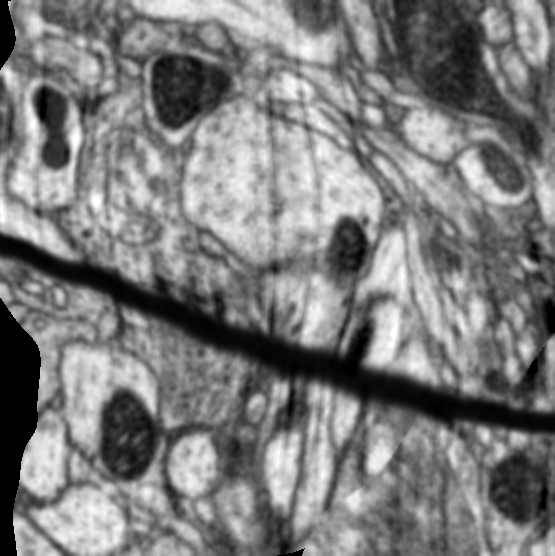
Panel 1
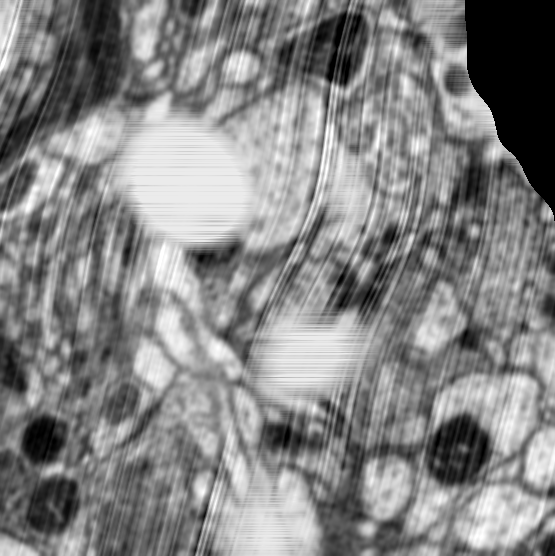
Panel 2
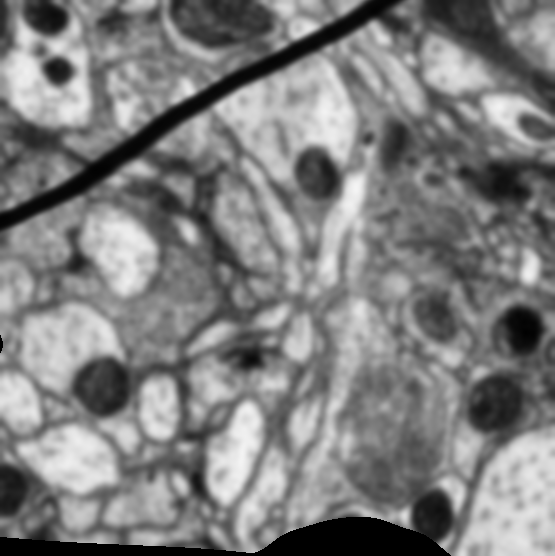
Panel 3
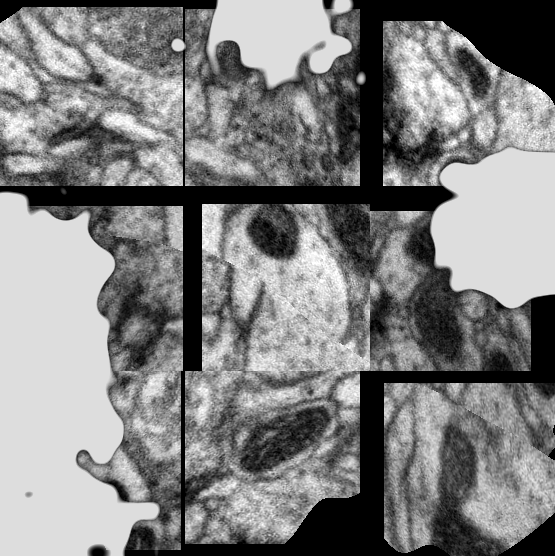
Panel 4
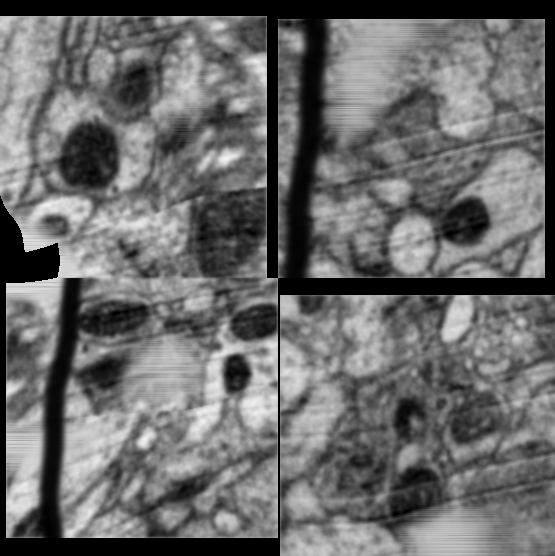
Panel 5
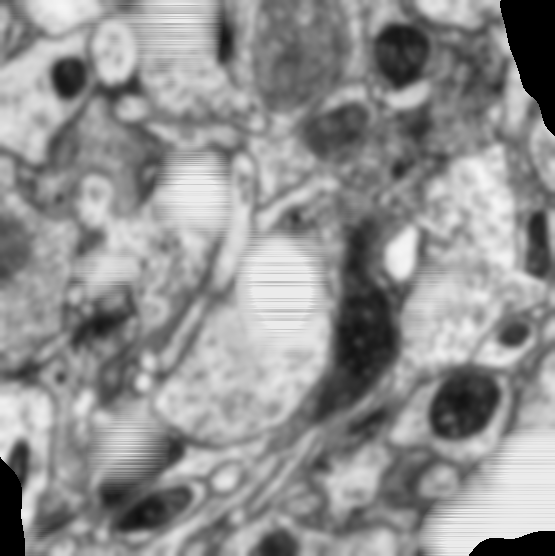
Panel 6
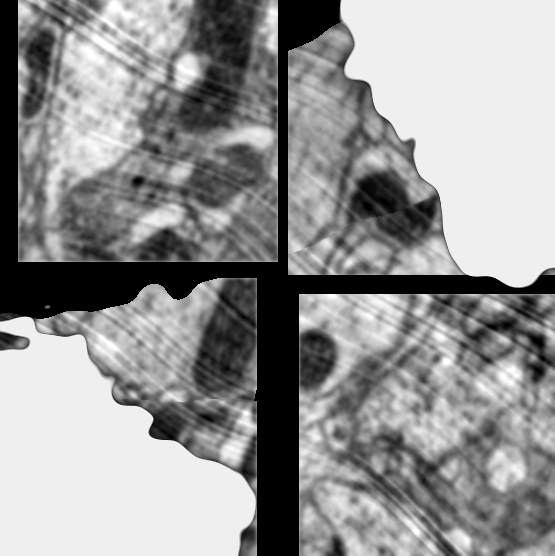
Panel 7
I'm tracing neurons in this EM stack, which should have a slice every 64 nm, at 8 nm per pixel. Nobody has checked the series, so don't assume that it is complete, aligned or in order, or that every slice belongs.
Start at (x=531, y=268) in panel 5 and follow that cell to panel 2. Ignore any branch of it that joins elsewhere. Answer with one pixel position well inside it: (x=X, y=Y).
(x=549, y=455)

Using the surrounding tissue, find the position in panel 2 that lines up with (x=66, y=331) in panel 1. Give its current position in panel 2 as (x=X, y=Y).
(x=530, y=347)

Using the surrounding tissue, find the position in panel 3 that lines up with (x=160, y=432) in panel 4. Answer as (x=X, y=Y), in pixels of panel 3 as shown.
(x=132, y=99)

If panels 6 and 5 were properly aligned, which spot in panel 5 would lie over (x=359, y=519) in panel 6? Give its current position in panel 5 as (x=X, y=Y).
(x=172, y=47)

